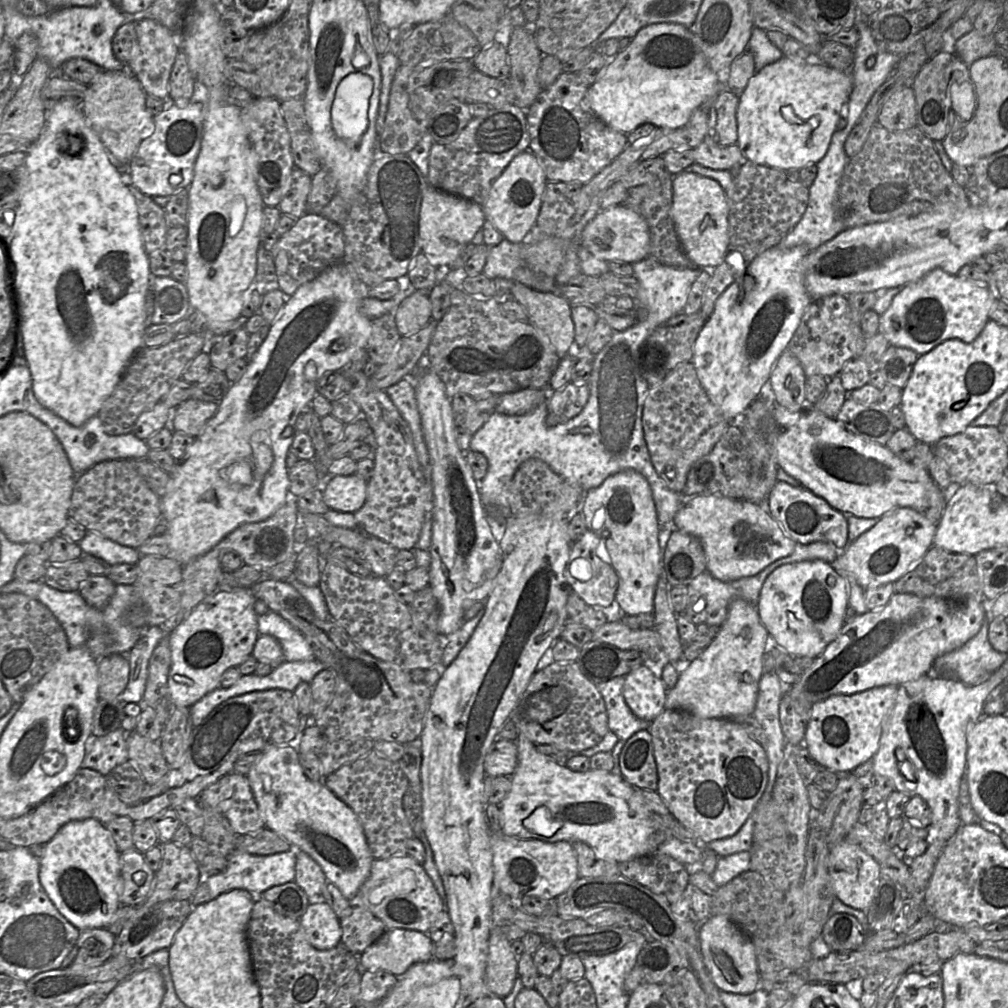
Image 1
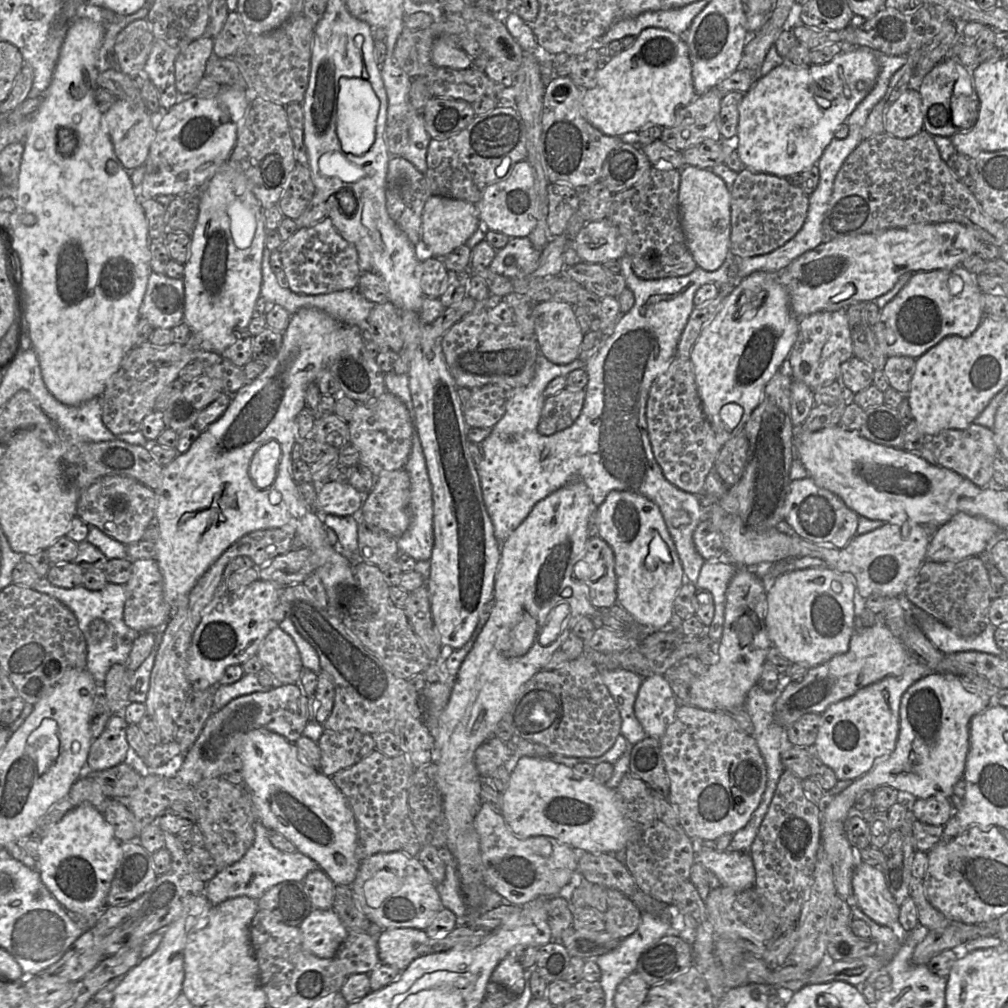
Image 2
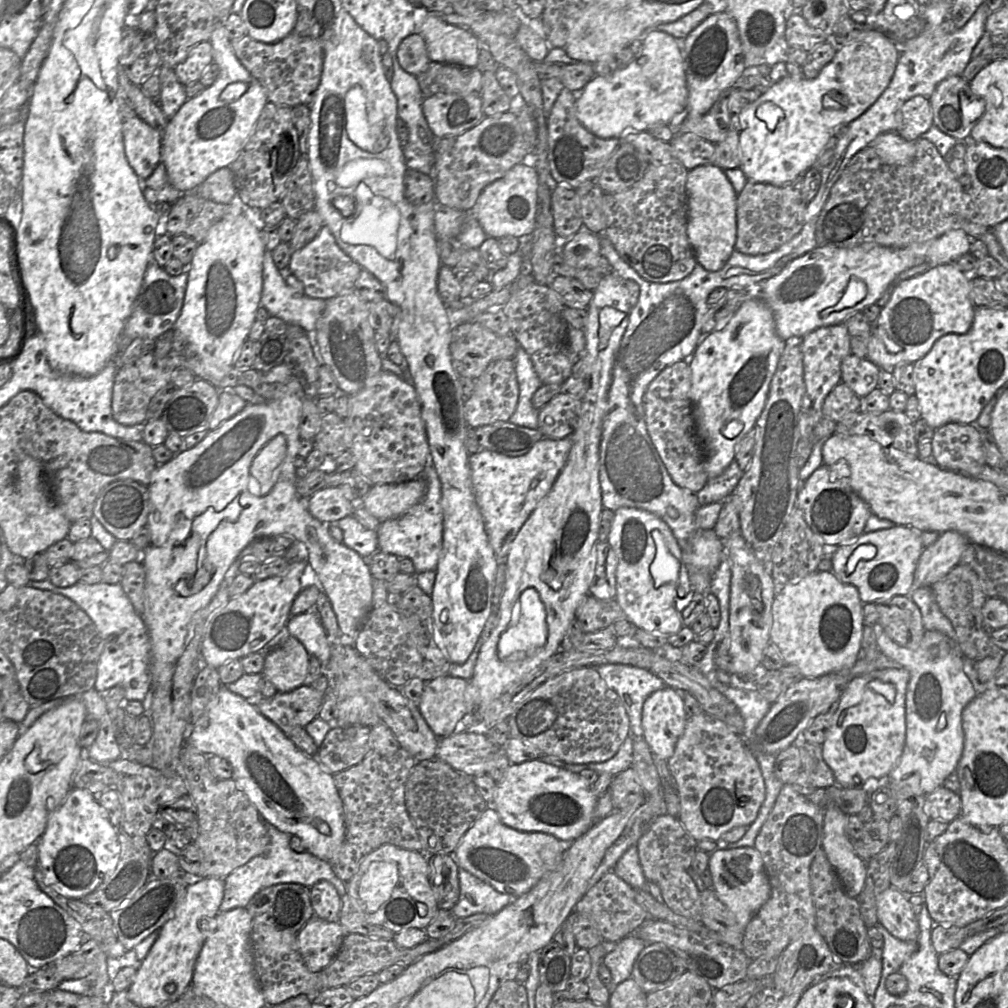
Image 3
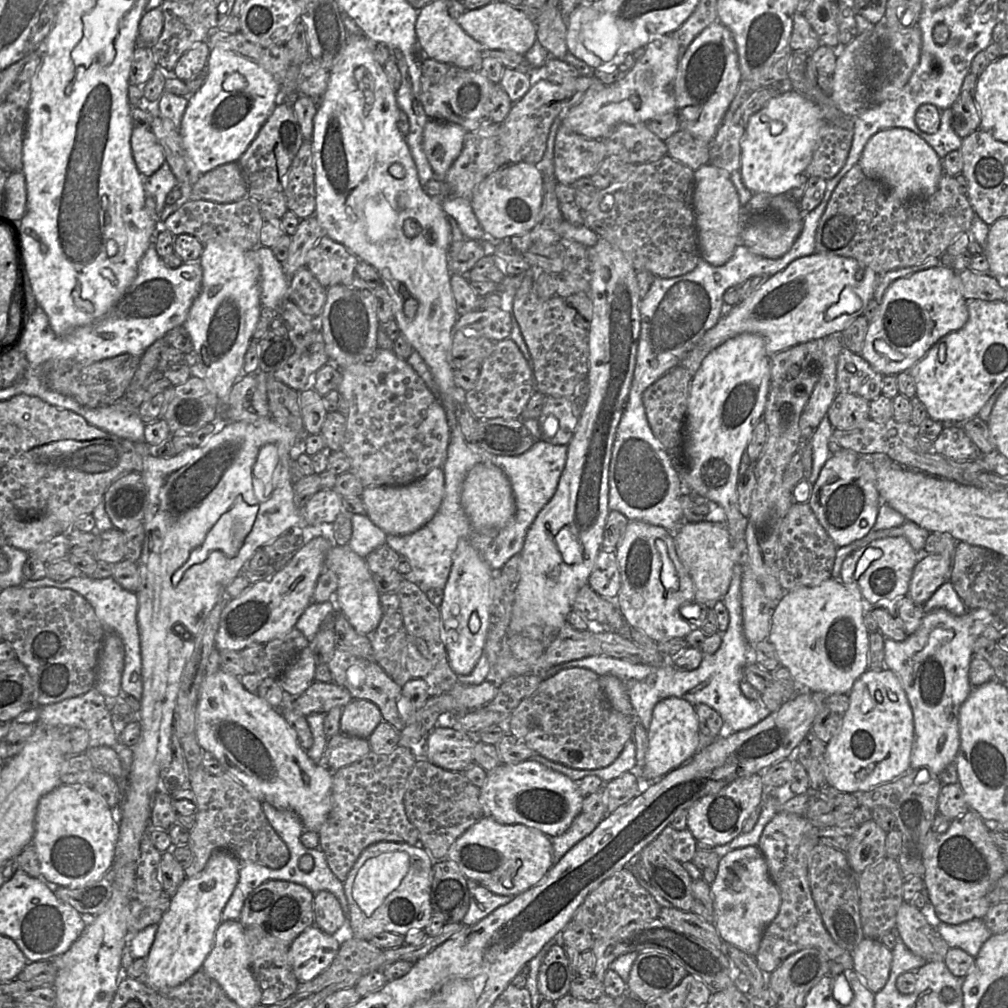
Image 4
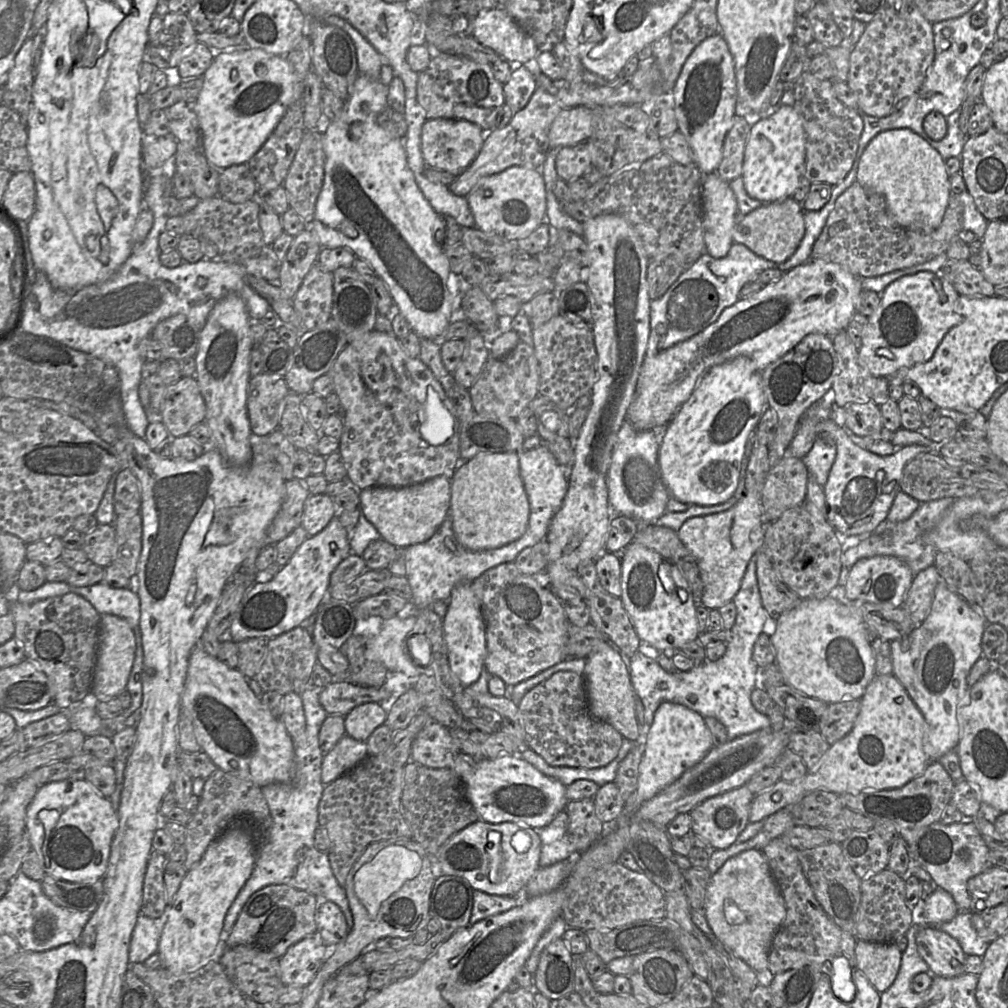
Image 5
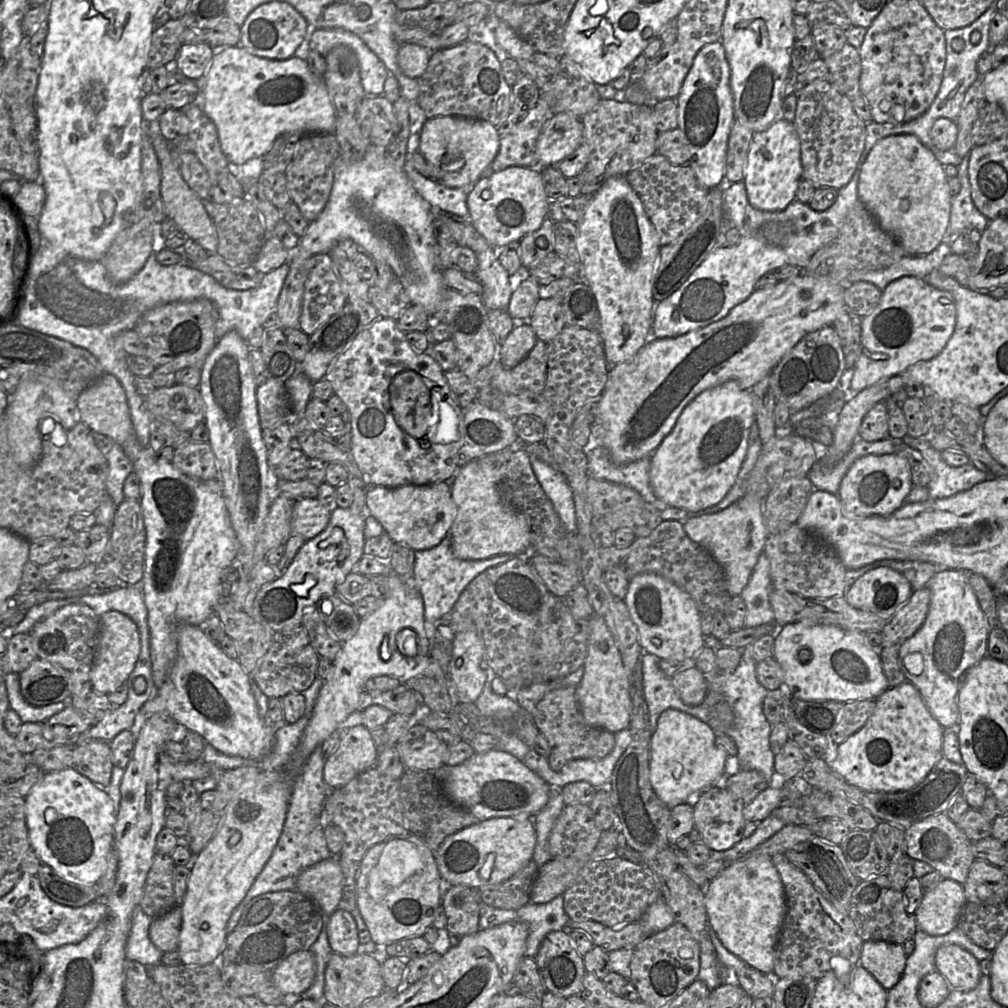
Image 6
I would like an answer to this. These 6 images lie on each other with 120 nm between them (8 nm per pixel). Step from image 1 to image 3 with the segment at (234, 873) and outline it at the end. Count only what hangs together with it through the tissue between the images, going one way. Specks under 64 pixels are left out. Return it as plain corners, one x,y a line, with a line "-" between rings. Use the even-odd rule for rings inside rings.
260,813
259,820
270,836
268,850
265,854
252,858
223,879
224,897
219,912
227,912
238,907
246,908
253,896
260,890
277,884
297,883
310,888
317,882
326,880
336,888
340,897
347,893
346,883
336,876
329,862
309,852
297,853
293,851
290,847
290,839
293,835
280,831

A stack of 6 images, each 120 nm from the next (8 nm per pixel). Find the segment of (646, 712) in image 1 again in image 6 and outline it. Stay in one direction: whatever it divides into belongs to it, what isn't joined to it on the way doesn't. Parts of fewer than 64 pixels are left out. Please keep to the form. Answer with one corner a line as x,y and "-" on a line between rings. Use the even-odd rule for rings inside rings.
667,709
661,713
657,729
651,736
650,744
650,781
658,798
669,809
688,803
692,807
700,798
700,793
711,787
725,788
725,764
728,754
716,744
715,732
705,722
676,709

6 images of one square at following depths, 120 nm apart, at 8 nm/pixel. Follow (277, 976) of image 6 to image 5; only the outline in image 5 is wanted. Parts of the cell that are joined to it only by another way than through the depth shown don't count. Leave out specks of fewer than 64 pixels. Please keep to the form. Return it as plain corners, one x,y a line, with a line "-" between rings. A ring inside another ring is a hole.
317,936
303,938
291,945
279,958
281,979
285,986
305,988
314,978
331,951

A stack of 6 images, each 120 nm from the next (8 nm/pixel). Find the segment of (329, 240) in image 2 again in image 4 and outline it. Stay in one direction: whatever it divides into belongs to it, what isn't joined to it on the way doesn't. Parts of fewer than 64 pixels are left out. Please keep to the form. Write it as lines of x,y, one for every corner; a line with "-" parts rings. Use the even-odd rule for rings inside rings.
324,234
308,252
305,267
323,287
329,288
351,280
358,261
342,244

